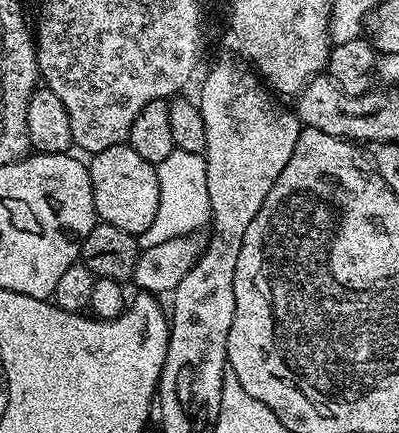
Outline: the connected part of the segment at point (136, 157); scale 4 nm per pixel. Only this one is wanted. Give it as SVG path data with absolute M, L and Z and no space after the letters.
M128 145L109 147L97 152L89 160L90 180L94 194L94 213L101 222L114 225L126 233L141 237L156 221L156 211L160 209L160 185L158 168L144 161L136 149Z

